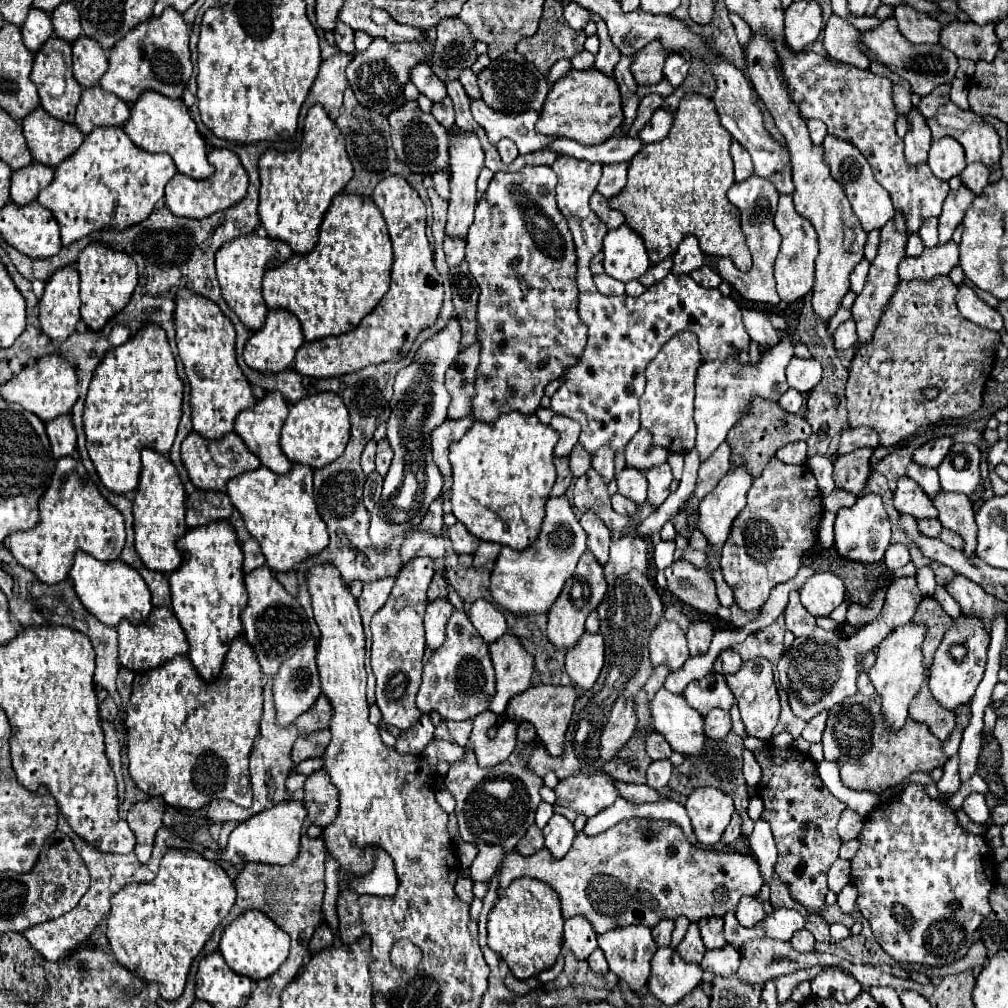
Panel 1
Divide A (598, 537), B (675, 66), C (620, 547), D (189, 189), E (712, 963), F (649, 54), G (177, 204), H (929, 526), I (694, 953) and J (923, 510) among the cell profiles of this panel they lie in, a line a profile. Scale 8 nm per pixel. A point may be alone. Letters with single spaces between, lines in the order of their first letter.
A
B
C
D G
E
F
H
I
J

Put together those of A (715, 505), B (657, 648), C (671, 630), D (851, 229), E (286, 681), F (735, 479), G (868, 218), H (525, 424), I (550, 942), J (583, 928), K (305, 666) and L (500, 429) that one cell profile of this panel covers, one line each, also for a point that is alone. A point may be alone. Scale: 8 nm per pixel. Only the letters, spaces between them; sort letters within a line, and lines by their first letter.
A F
B C
D
E K
G
H L
I
J

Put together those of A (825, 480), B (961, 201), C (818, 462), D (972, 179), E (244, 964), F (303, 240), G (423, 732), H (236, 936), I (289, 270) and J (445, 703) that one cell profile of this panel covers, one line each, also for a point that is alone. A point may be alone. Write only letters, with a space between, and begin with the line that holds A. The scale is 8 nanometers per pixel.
A C
B
D
E H
F
G
I
J

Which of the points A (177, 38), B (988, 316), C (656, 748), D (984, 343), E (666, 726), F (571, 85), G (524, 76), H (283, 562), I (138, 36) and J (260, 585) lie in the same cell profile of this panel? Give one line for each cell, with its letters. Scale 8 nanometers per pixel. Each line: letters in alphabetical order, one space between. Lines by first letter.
A I
B
C
D
E
F
G
H
J

